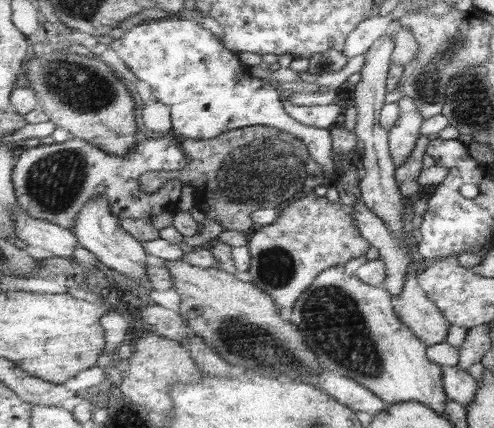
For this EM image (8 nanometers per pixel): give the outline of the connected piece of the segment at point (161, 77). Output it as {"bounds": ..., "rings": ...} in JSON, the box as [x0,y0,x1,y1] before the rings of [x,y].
{"bounds":[109,18,341,184],"rings":[[[162,18],[159,20],[146,20],[142,25],[125,31],[120,38],[112,40],[109,47],[114,50],[118,58],[128,64],[130,71],[137,79],[146,82],[152,89],[151,98],[170,107],[172,130],[176,136],[193,139],[213,139],[216,136],[246,126],[274,126],[278,130],[290,132],[302,138],[309,146],[309,154],[314,161],[324,169],[324,184],[332,184],[339,176],[341,170],[336,165],[334,150],[332,149],[332,131],[330,129],[316,128],[303,125],[288,114],[284,106],[284,94],[274,89],[270,82],[253,75],[251,67],[242,64],[238,53],[226,48],[222,38],[202,28],[198,20],[179,20],[178,18]]]}

